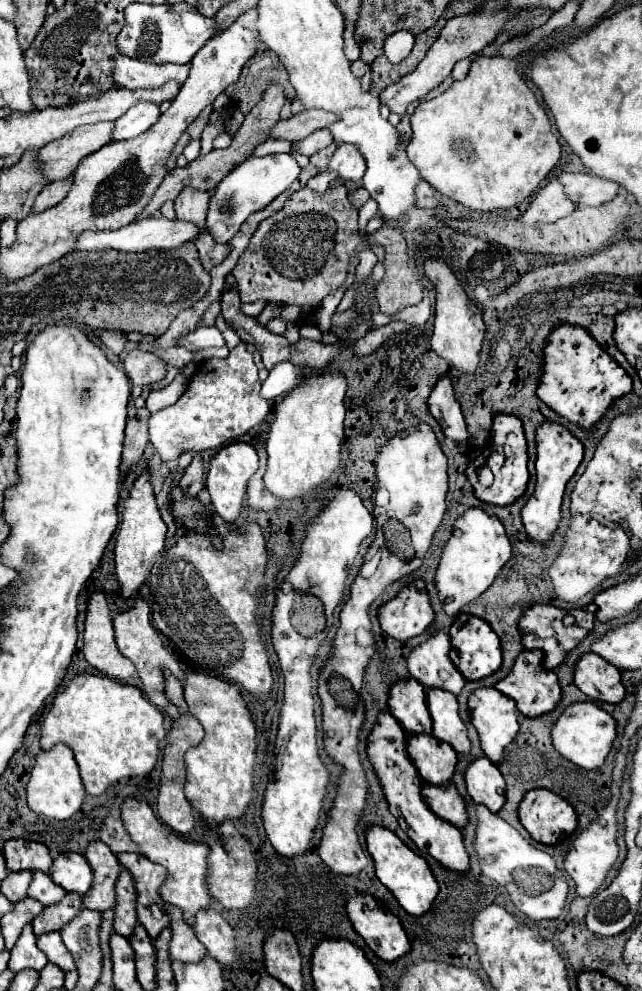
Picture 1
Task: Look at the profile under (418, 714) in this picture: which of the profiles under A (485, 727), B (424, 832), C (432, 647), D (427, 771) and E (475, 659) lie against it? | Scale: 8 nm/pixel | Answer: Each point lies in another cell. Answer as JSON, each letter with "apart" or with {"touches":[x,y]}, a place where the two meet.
{"A":"apart","B":{"touches":[398,723]},"C":{"touches":[418,683]},"D":{"touches":[420,734]},"E":"apart"}

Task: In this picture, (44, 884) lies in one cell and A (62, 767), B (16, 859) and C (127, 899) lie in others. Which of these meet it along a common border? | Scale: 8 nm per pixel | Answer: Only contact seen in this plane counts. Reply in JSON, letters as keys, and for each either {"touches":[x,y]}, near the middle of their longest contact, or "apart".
{"A":"apart","B":{"touches":[41,871]},"C":"apart"}

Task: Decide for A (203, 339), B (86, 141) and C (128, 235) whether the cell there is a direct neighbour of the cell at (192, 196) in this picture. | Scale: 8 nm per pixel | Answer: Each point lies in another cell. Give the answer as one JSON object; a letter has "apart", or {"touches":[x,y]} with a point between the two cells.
{"A":"apart","B":"apart","C":{"touches":[189,223]}}

